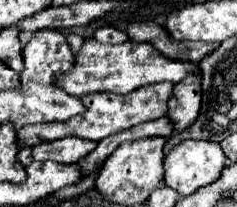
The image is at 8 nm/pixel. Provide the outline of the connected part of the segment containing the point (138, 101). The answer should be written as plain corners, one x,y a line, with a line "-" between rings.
163,81
163,83
155,83
155,85
145,85
139,87
127,95
117,95
117,93
91,93
82,97
85,106
85,113
63,121
63,123
41,123
41,125
31,125
29,131
21,129
19,133
19,141
23,145
37,145
39,141
55,141
61,137
69,137
69,135
77,135
81,139
91,139
91,141
101,141
103,137
115,135
119,131
131,129
139,123
145,121
153,121
159,117
165,117
167,113
167,101
173,93
173,83

